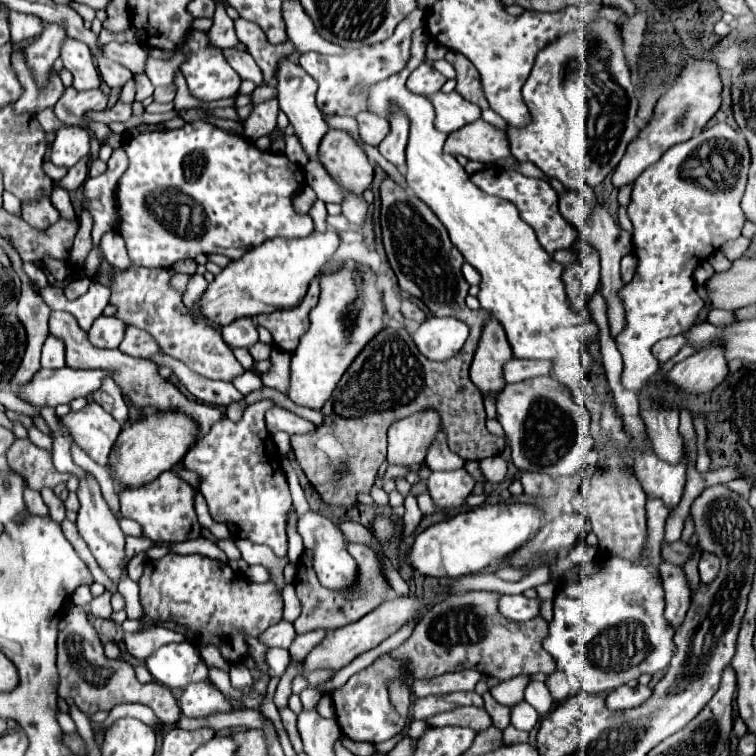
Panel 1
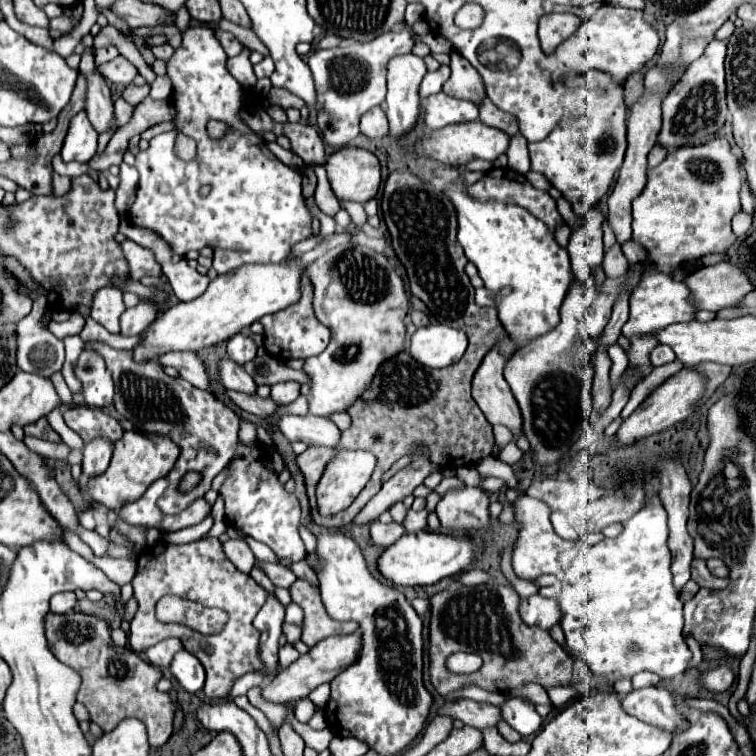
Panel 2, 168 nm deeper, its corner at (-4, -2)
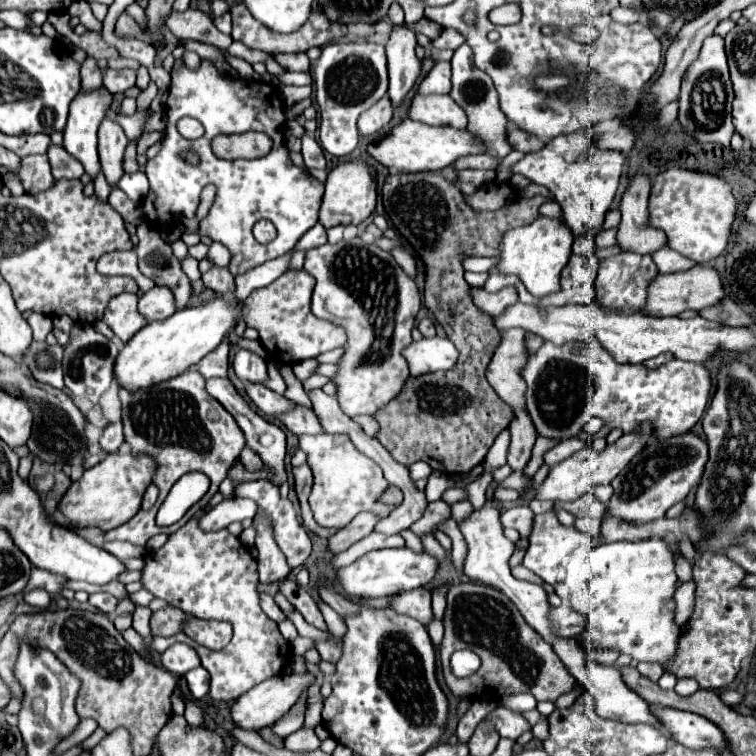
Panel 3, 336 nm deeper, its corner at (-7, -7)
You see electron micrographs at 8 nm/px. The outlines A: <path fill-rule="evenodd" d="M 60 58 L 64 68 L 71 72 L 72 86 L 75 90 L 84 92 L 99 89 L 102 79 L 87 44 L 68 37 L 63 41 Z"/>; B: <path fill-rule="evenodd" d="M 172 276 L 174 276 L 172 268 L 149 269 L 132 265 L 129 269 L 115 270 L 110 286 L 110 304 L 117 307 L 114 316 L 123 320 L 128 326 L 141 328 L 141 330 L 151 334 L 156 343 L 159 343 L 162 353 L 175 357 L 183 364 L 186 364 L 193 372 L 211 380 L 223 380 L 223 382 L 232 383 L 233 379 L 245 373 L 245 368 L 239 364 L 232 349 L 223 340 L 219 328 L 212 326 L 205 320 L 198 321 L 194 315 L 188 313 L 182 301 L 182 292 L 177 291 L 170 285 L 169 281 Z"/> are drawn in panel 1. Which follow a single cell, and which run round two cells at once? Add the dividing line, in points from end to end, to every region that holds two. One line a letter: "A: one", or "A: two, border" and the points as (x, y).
A: one
B: one

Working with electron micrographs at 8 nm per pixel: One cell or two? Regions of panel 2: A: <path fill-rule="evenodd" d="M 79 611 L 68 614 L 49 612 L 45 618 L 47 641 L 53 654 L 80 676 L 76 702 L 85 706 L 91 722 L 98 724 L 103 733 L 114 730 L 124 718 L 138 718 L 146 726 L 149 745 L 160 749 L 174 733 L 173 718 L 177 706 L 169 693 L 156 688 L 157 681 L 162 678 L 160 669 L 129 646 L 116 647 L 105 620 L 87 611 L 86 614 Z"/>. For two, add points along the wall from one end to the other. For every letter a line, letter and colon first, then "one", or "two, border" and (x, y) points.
A: one

